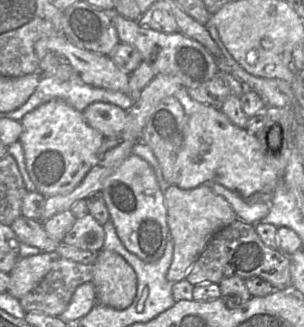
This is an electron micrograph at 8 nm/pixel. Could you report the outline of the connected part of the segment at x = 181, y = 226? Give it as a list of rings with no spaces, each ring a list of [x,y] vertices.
[[[169,184],[163,194],[167,208],[167,225],[174,243],[173,258],[166,278],[175,283],[186,278],[212,236],[233,222],[237,216],[227,200],[216,194],[208,184],[189,189]]]

